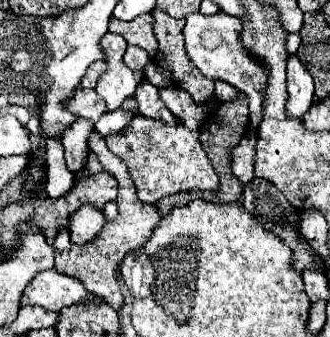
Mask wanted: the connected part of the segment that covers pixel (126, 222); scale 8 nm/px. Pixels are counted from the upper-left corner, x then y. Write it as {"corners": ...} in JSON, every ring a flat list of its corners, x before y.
{"corners":[[91,132,89,136,89,148,99,156,99,162,101,166,113,174,119,182,119,196,117,196,117,206,119,206,119,214,113,222,107,222,99,234,99,238,95,238,93,242,85,244,85,246,77,246,73,244,69,252,55,252,55,270,63,272,63,274,69,274,69,276,75,276,79,280,83,280,83,284,87,284,87,288,91,288,91,292,103,296,107,300,107,304,111,304,115,310,121,310,123,308,123,292,121,292,121,286,119,286,119,266,123,262,123,258,129,254,129,252,135,252,135,250,141,250,147,240,151,238,155,226,161,222,161,212,157,210,155,204,145,204,139,200,137,196,137,190,135,190,135,184,127,172,127,166,123,164,123,160,115,154,111,154,111,150,107,148,105,140,99,136,99,132]]}

